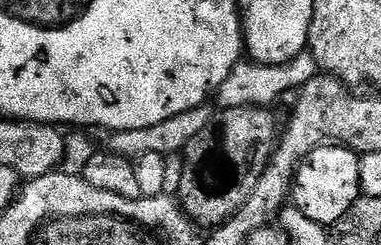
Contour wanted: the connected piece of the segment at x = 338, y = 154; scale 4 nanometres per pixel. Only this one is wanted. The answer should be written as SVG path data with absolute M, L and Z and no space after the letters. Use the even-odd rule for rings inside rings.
M320 146L316 148L303 159L297 169L292 187L293 205L297 206L300 212L304 212L304 216L308 216L308 220L312 220L315 227L329 228L334 226L358 203L359 198L363 197L361 163L361 157L353 150L349 150L347 146Z

